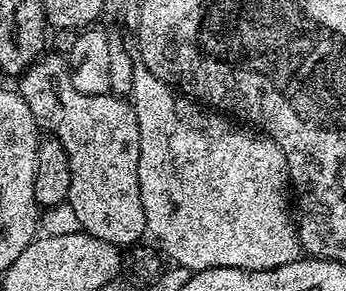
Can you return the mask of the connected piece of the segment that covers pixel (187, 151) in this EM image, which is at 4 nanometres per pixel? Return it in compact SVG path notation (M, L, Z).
M140 65L133 68L131 102L135 109L135 117L139 121L139 193L143 197L145 225L148 234L150 236L153 234L157 238L158 245L173 258L174 264L185 266L192 273L206 271L212 267L234 267L244 271L273 271L279 265L287 265L291 261L302 258L301 238L297 236L297 223L294 212L291 210L291 184L287 161L283 157L283 149L279 149L274 139L261 133L254 133L224 114L206 109L202 104L182 95L180 91L170 87L159 77L155 77L155 73L151 73Z

